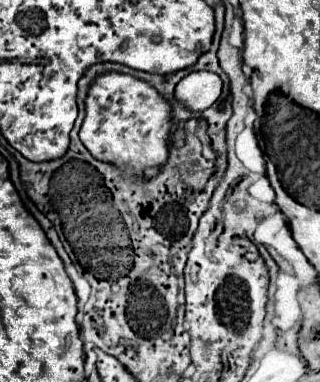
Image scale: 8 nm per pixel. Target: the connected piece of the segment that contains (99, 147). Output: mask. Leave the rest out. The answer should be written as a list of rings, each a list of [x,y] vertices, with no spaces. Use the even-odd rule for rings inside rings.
[[[105,73],[93,81],[85,99],[85,109],[87,115],[79,137],[89,153],[99,161],[115,163],[133,175],[167,161],[165,137],[171,129],[169,105],[145,81],[121,73]]]

